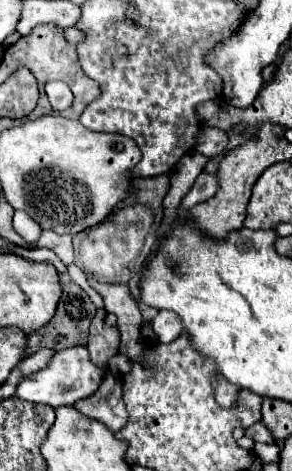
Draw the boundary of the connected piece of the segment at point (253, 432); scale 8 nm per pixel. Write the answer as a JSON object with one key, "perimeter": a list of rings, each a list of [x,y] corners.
{"perimeter":[[[256,423],[256,425],[250,425],[248,427],[248,437],[254,439],[254,441],[260,441],[260,443],[274,443],[274,435],[266,429],[264,423]]]}

